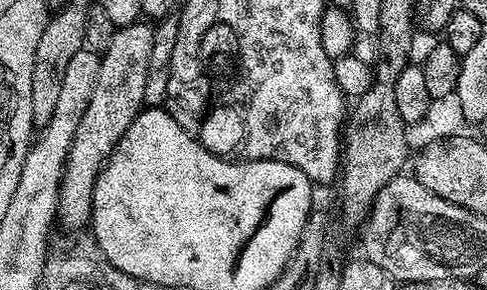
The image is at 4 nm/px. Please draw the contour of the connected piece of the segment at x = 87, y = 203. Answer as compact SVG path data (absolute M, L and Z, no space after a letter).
M135 22L121 25L115 31L108 50L101 53L102 65L96 74L96 86L92 89L92 102L80 118L76 138L68 150L62 189L58 195L57 219L66 228L86 228L94 210L94 187L102 167L114 153L124 130L132 126L144 107L144 82L148 82L148 58L152 55L154 29L149 23Z

